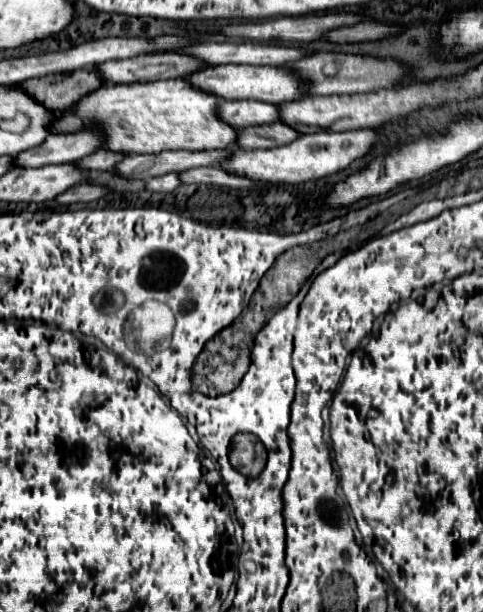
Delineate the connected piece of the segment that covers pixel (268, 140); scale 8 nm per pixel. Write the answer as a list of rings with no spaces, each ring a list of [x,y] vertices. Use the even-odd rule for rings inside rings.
[[[275,121],[269,125],[255,125],[241,129],[237,145],[243,149],[271,149],[293,143],[299,137],[301,137],[299,131],[291,131],[291,127],[283,127],[283,121]]]

